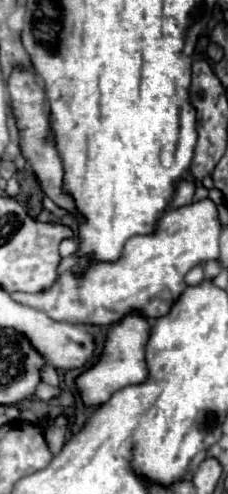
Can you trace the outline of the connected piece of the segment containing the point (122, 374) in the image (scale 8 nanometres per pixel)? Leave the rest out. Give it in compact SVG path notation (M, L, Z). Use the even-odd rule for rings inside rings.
M131 313L123 317L119 323L115 323L109 329L101 361L77 377L77 387L81 391L85 405L97 407L105 403L117 389L123 389L127 385L137 385L147 379L147 365L145 365L147 337L149 337L149 325L147 325L147 319L139 313Z

